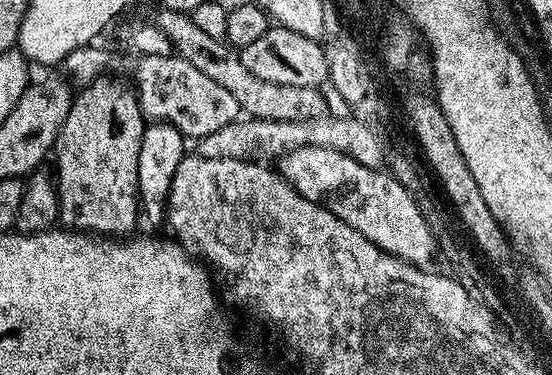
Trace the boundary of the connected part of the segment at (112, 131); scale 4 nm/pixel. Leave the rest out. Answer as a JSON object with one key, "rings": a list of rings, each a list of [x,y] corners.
{"rings":[[[100,77],[86,84],[83,91],[71,100],[71,108],[55,140],[53,178],[59,193],[58,222],[64,228],[94,233],[99,237],[119,237],[135,222],[140,222],[141,208],[137,190],[137,157],[141,153],[141,137],[145,120],[139,108],[138,94],[130,86],[126,87],[119,79]]]}

